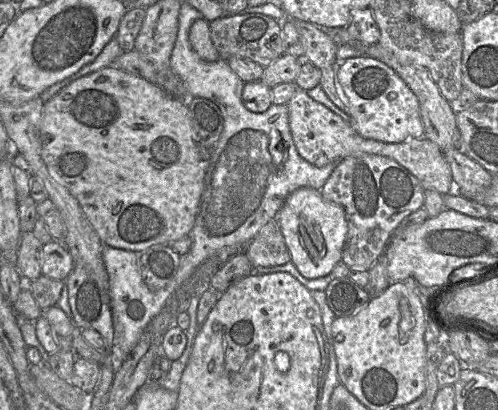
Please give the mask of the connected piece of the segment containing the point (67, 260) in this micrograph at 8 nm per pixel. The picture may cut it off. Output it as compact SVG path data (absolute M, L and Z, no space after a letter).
M50 241L42 246L42 274L56 280L66 280L74 268L73 258L63 242Z

